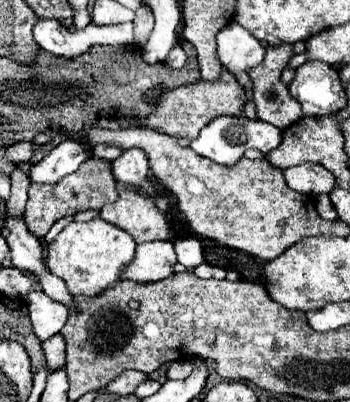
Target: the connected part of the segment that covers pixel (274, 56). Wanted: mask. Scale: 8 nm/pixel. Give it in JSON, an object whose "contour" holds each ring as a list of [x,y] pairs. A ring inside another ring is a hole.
{"contour":[[[269,44],[265,60],[255,70],[249,70],[249,76],[253,82],[253,100],[257,104],[257,118],[263,122],[269,122],[281,130],[285,130],[287,126],[291,126],[293,122],[297,122],[303,116],[301,104],[289,96],[289,84],[281,82],[281,72],[289,64],[293,54],[295,54],[293,44],[281,44],[279,48],[271,48],[271,44]]]}

